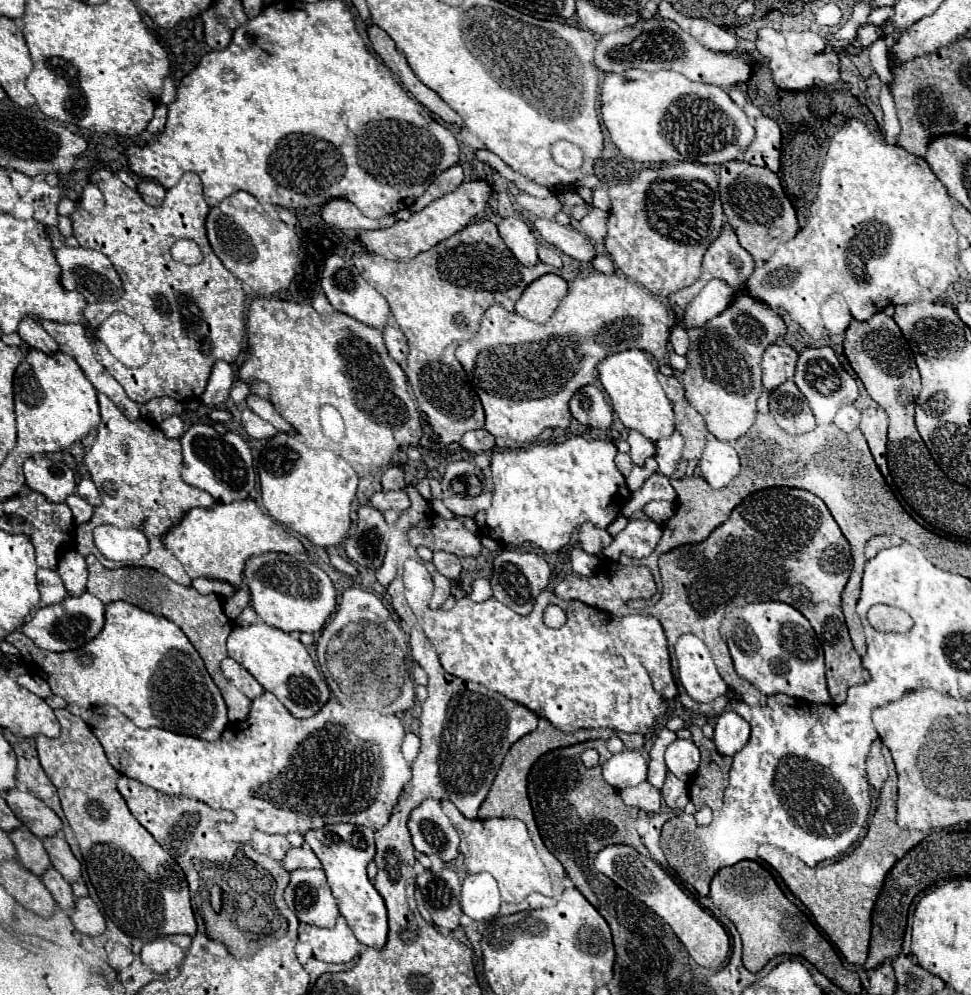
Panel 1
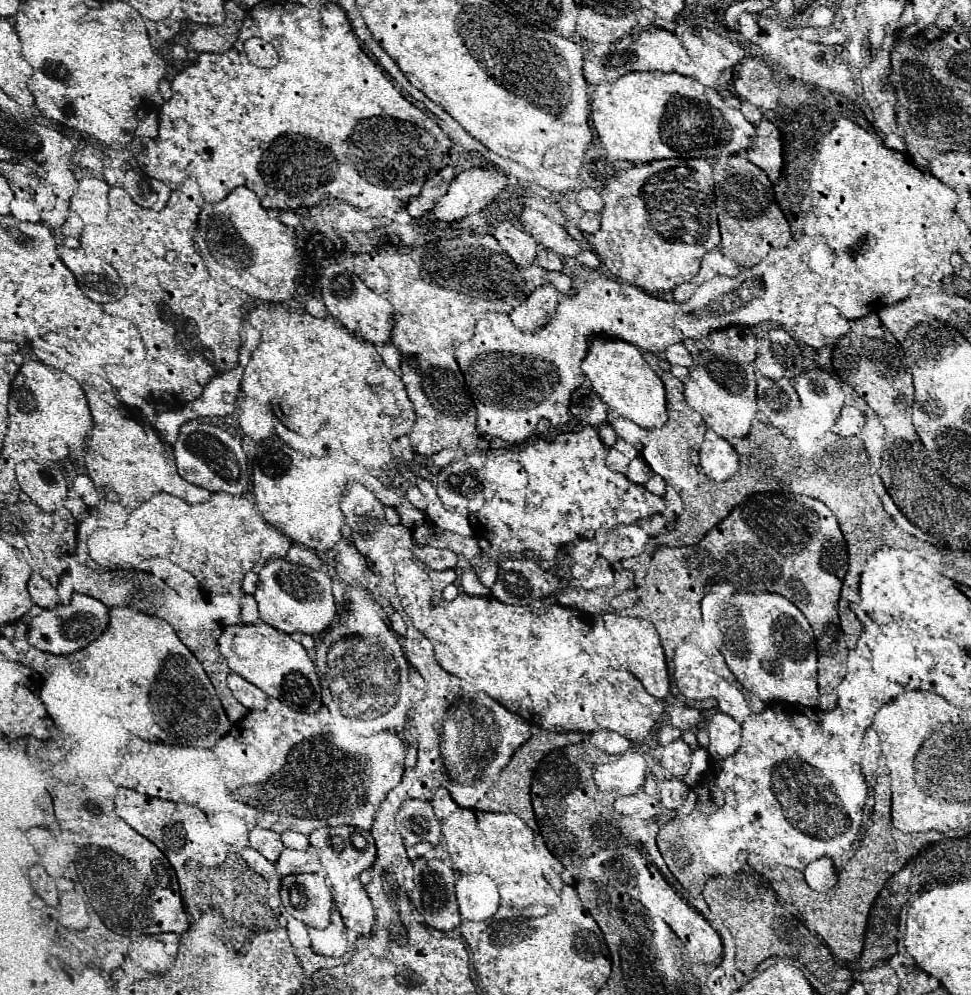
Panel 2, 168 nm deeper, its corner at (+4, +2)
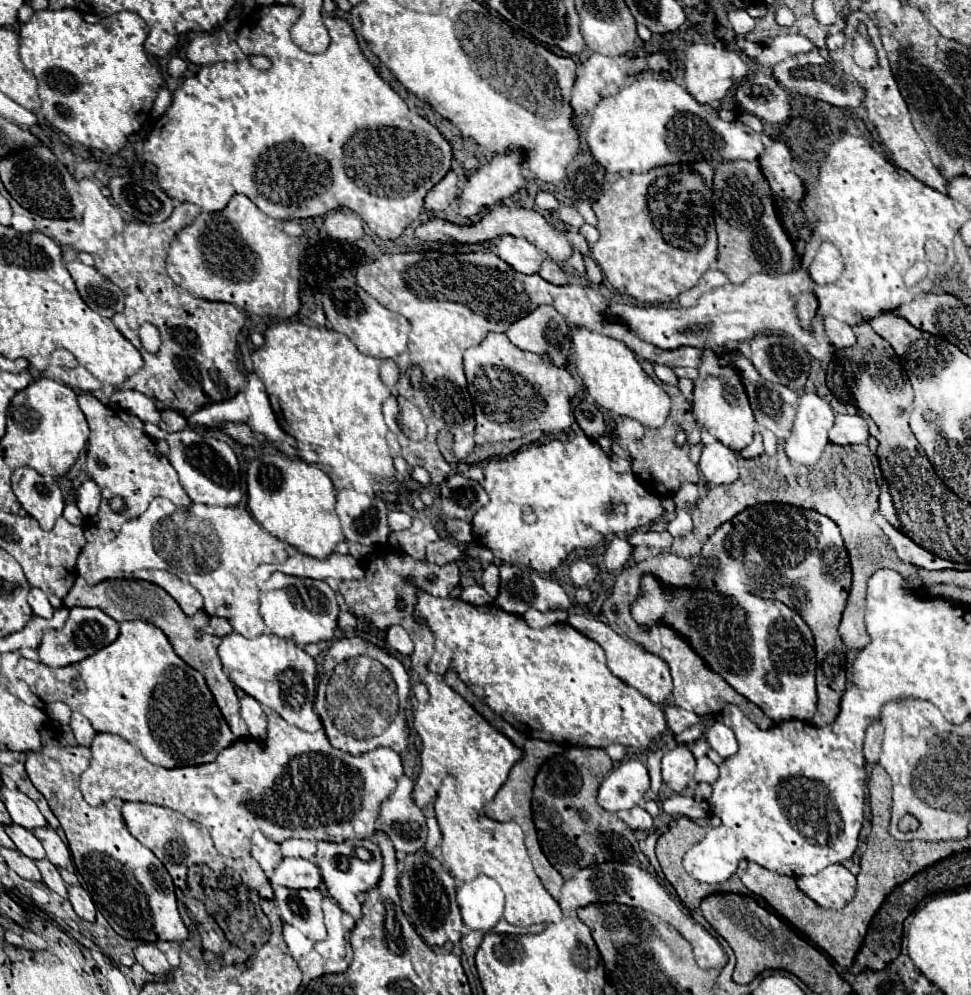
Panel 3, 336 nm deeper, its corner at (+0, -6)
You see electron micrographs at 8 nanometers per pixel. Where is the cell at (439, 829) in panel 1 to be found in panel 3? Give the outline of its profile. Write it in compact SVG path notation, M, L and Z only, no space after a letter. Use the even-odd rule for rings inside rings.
M404 776L398 788L380 806L376 832L386 834L398 852L410 854L424 848L426 842L426 818L422 810L410 798L412 780Z

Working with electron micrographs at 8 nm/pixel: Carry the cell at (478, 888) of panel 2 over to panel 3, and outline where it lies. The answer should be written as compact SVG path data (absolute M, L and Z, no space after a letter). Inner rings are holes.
M478 876L460 884L456 890L456 902L462 920L470 930L492 930L504 912L502 888L488 876Z

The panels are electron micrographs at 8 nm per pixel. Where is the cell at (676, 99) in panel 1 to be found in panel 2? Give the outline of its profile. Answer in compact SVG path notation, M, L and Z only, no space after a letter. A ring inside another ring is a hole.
M630 72L614 82L590 86L590 98L594 128L614 160L730 156L744 152L754 138L754 126L740 110L728 108L718 90L674 72Z

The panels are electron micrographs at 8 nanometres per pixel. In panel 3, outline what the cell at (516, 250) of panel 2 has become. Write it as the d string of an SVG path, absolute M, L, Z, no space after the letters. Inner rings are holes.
M500 236L496 240L496 254L520 274L536 274L546 258L534 244L514 236Z

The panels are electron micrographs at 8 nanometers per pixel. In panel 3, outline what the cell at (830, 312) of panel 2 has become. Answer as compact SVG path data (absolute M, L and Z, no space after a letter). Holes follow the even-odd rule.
M824 318L824 326L826 326L826 334L830 338L830 342L836 346L836 348L850 348L854 346L856 342L856 336L852 332L852 328L836 318Z

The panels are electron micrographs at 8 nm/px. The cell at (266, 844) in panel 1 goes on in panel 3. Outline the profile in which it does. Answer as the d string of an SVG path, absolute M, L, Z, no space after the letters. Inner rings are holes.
M254 832L252 834L252 858L260 864L264 874L270 876L276 864L282 860L282 852L280 852L280 846L268 840L262 832Z

